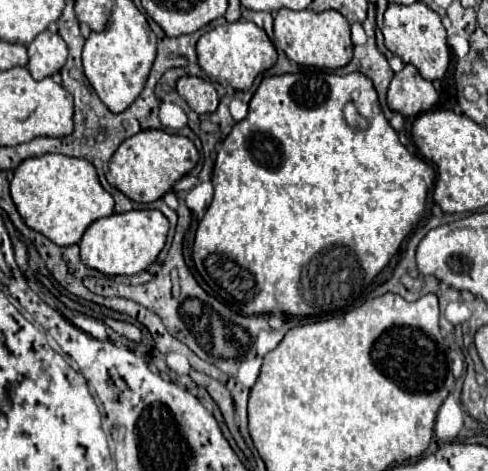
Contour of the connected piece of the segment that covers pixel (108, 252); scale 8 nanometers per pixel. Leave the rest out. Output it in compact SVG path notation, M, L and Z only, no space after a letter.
M128 211L114 213L110 217L94 221L82 241L79 242L80 257L86 267L104 275L136 275L148 269L162 251L168 235L168 219L160 211Z

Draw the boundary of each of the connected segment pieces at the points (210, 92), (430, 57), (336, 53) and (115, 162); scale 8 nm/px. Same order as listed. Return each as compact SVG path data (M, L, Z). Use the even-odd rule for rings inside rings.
M180 77L178 79L178 93L196 113L214 113L218 107L218 93L214 85L200 77Z
M416 1L412 5L388 5L384 13L384 27L382 27L386 47L398 55L404 63L414 65L422 77L428 81L444 77L450 65L450 47L446 41L446 29L440 21L440 15L432 11L424 1Z
M280 9L274 17L274 43L286 53L288 59L298 65L336 69L348 65L352 59L350 23L334 9L322 13L314 13L312 9Z
M146 129L136 133L134 137L126 139L110 159L108 169L108 183L116 189L120 189L128 199L138 203L152 203L160 197L164 197L172 185L190 173L198 163L198 151L196 145L176 133L166 133L162 129Z

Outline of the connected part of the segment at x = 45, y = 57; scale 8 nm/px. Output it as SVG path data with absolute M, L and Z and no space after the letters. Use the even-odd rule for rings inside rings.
M42 31L30 45L28 45L28 71L34 79L44 79L54 75L62 69L68 57L68 47L58 33Z

